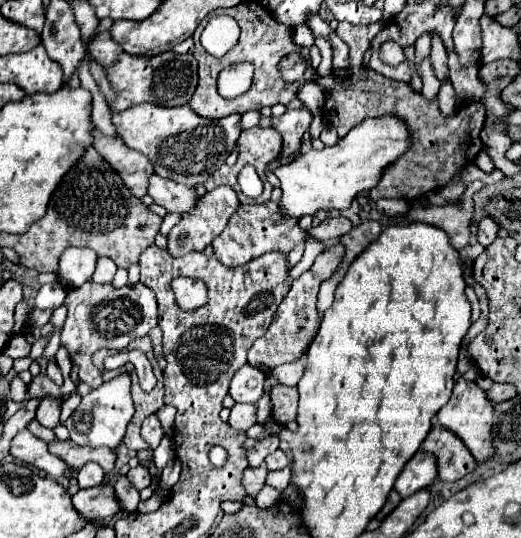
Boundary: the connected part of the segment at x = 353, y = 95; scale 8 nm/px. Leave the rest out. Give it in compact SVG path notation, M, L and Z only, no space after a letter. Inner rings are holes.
M347 21L339 23L337 31L339 37L351 47L351 65L353 65L353 79L347 83L347 87L339 87L333 75L319 77L313 67L307 67L303 81L313 79L325 87L325 107L323 115L329 125L333 125L339 133L339 139L343 139L355 125L365 121L367 117L381 117L381 115L395 115L397 119L405 121L409 129L411 147L407 153L403 153L397 161L385 167L381 181L371 189L369 197L371 201L377 201L379 197L395 197L395 199L415 199L419 195L425 195L427 191L439 189L451 181L451 177L473 157L481 151L479 131L483 129L485 121L485 107L483 103L469 103L461 107L457 113L443 117L439 111L437 101L429 103L421 97L421 93L413 93L409 83L395 83L375 71L363 73L361 61L363 55L371 43L371 39L383 29L383 23L373 25L351 25Z

